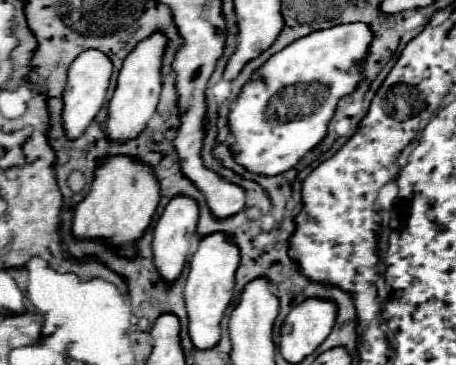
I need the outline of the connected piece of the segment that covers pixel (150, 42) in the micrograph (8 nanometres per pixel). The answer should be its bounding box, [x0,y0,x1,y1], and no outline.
[107,30,169,140]

